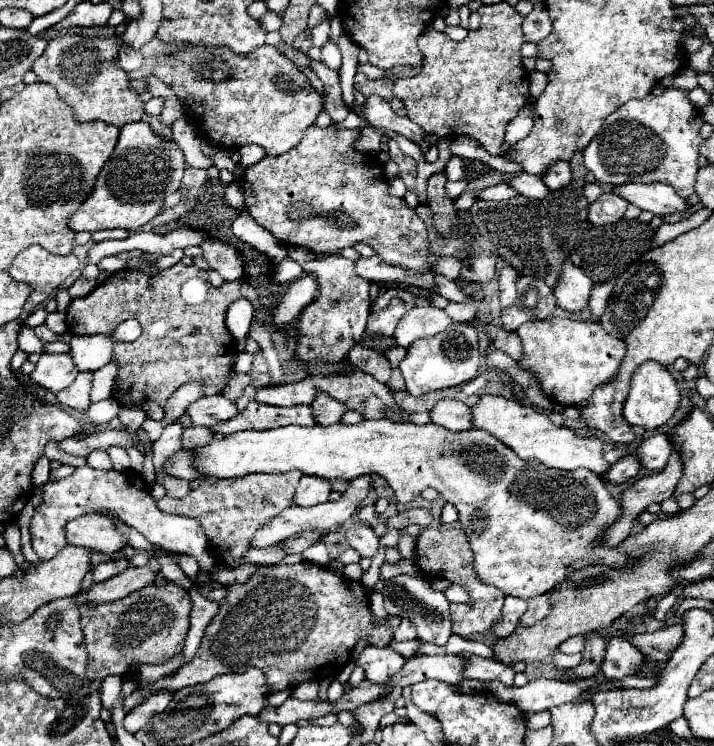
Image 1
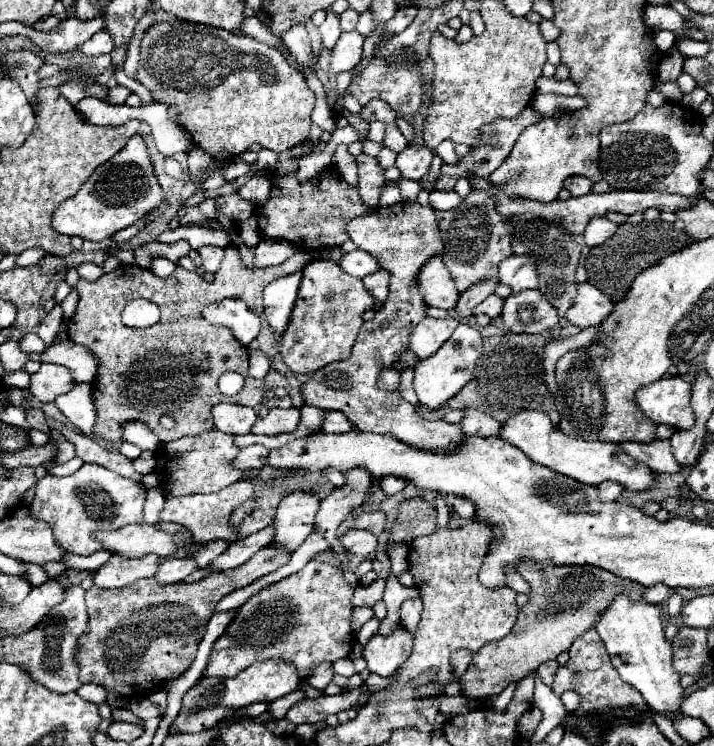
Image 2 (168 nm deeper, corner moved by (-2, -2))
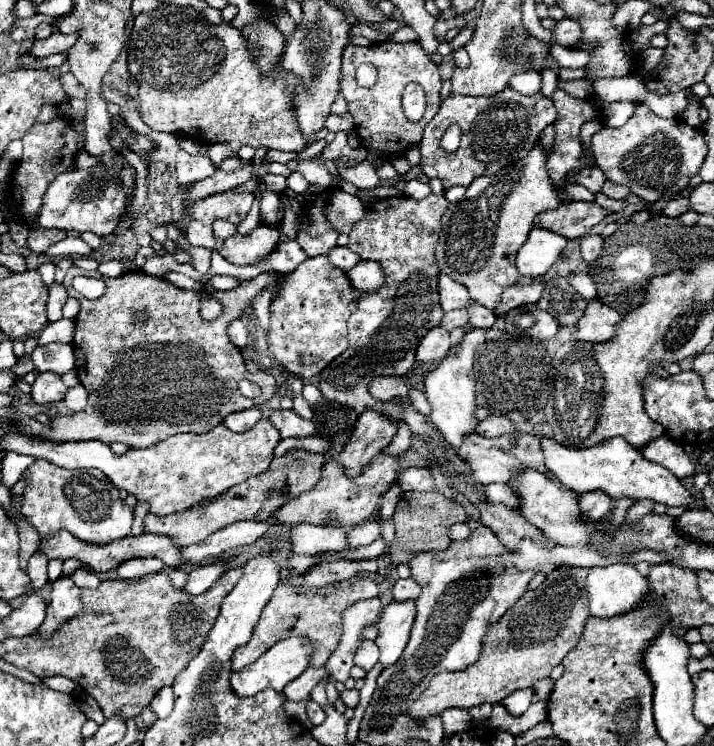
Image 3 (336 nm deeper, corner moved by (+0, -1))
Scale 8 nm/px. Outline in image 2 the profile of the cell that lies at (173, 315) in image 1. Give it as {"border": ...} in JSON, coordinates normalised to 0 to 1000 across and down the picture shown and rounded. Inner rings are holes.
{"border":[[[321,327],[314,332],[310,359],[298,378],[287,378],[276,365],[265,365],[248,357],[239,373],[223,373],[211,362],[195,357],[167,357],[164,362],[144,367],[133,378],[116,373],[108,375],[111,410],[102,426],[94,432],[97,456],[119,464],[136,483],[136,504],[130,509],[130,542],[136,547],[136,566],[130,584],[150,592],[167,592],[172,587],[172,568],[200,566],[223,587],[225,595],[256,587],[262,582],[284,582],[296,576],[296,547],[307,539],[329,539],[338,544],[363,544],[371,534],[371,509],[354,509],[349,504],[349,475],[338,464],[324,442],[310,434],[293,434],[284,426],[284,413],[318,399],[340,402],[354,418],[368,418],[368,386],[402,367],[424,359],[430,346],[416,338],[405,349],[377,359],[346,359],[338,351],[333,332]],[[206,399],[225,413],[225,432],[203,442],[186,442],[169,434],[169,418],[181,402]],[[312,499],[335,499],[343,507],[343,517],[329,531],[312,531],[304,509]],[[225,558],[245,563],[242,576],[225,571]]]}

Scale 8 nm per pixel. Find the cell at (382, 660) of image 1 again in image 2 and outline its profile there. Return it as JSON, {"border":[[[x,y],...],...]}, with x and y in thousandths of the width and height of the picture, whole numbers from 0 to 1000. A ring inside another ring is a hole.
{"border":[[[559,836],[545,853],[520,853],[508,871],[508,882],[514,885],[514,893],[522,903],[548,906],[559,895],[559,890],[576,877],[576,863],[576,850]]]}

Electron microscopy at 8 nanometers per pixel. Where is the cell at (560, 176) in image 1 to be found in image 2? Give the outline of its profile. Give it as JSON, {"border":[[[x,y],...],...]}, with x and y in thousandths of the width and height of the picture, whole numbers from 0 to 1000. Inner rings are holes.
{"border":[[[800,236],[794,239],[794,244],[789,247],[800,263],[817,263],[817,260],[828,260],[828,252],[831,252],[831,241],[822,241],[819,236]]]}

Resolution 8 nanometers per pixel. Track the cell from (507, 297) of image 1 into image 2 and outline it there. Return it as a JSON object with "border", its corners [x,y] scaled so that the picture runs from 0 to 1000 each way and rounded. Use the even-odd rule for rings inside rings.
{"border":[[[713,343],[699,354],[699,375],[727,394],[738,386],[752,386],[755,370],[749,359],[749,343]]]}

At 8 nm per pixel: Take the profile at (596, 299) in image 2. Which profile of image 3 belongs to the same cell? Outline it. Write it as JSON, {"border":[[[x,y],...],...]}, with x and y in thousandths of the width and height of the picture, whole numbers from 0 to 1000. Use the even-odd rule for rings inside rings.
{"border":[[[825,401],[817,425],[808,433],[808,454],[811,457],[853,457],[861,444],[861,433],[870,430],[870,422],[847,409],[842,401]]]}

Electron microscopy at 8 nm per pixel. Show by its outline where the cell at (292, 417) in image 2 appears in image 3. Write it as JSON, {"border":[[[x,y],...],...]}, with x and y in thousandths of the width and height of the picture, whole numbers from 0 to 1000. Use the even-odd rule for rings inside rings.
{"border":[[[382,551],[377,562],[382,572],[388,572],[396,588],[399,586],[433,586],[441,580],[438,567],[422,562],[413,551]]]}

